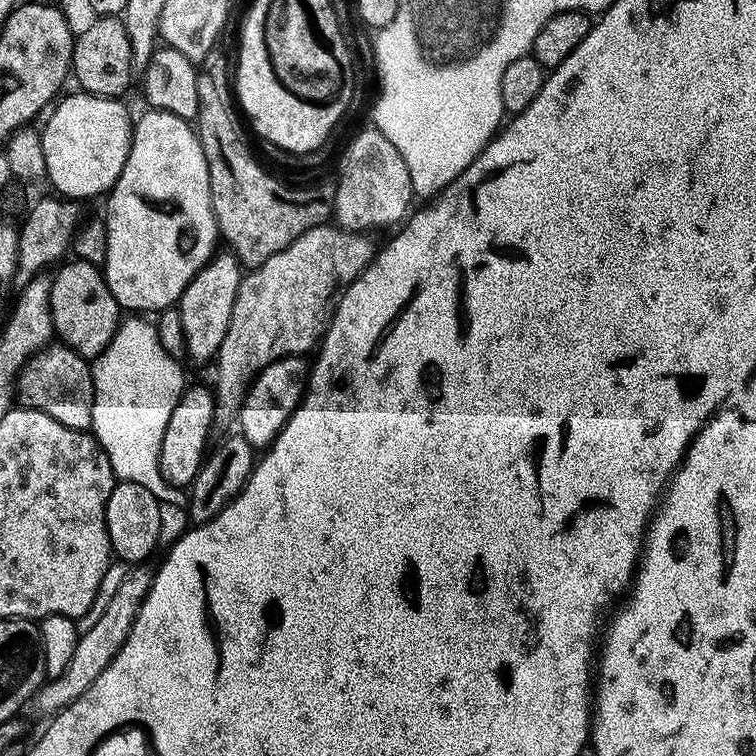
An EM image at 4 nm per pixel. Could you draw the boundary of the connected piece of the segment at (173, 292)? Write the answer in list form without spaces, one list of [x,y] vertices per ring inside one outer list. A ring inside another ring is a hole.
[[[144,110],[140,117],[137,115],[126,166],[122,166],[122,174],[116,179],[107,200],[108,237],[102,271],[104,281],[110,286],[110,294],[114,294],[121,309],[133,308],[136,314],[156,314],[173,307],[186,286],[212,259],[218,245],[210,194],[210,170],[195,127],[169,112]]]

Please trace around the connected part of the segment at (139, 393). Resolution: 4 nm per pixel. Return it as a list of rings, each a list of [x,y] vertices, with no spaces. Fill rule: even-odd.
[[[144,318],[125,319],[116,329],[114,338],[106,346],[106,350],[95,357],[92,369],[92,426],[91,435],[100,443],[100,449],[110,458],[112,473],[117,481],[126,484],[146,486],[150,494],[164,506],[180,506],[185,503],[186,492],[176,488],[166,478],[162,478],[160,469],[160,451],[162,438],[166,434],[166,422],[170,422],[170,414],[174,414],[174,406],[178,406],[178,398],[184,392],[186,381],[180,369],[181,361],[175,356],[166,354],[156,337],[155,323]]]

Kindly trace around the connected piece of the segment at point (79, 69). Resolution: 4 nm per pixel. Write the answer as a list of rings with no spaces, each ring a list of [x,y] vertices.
[[[104,16],[93,19],[93,23],[80,35],[75,37],[72,45],[72,66],[71,73],[73,79],[77,80],[77,87],[88,95],[113,97],[122,96],[122,92],[127,88],[130,78],[134,75],[132,66],[132,51],[130,50],[129,35],[126,34],[125,24],[121,17]]]

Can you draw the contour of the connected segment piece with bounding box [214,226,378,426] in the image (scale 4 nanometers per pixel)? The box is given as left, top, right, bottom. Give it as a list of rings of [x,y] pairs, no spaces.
[[[328,227],[307,228],[290,246],[241,279],[226,338],[214,361],[217,425],[237,423],[244,395],[257,372],[287,356],[303,357],[319,345],[328,327],[330,301],[341,286],[351,284],[372,263],[378,248],[372,245],[371,235]]]

